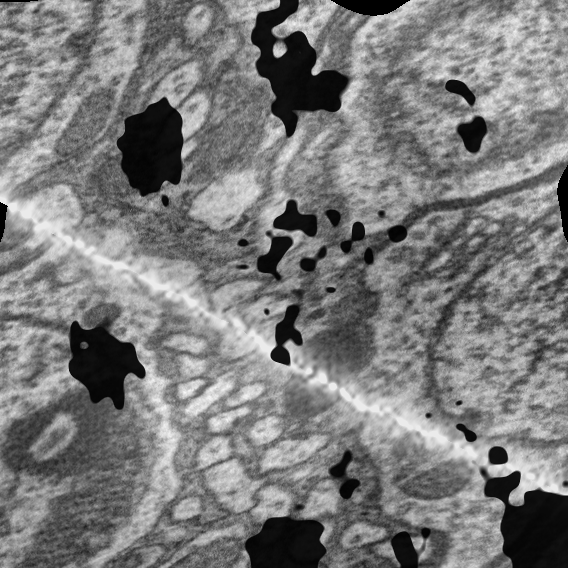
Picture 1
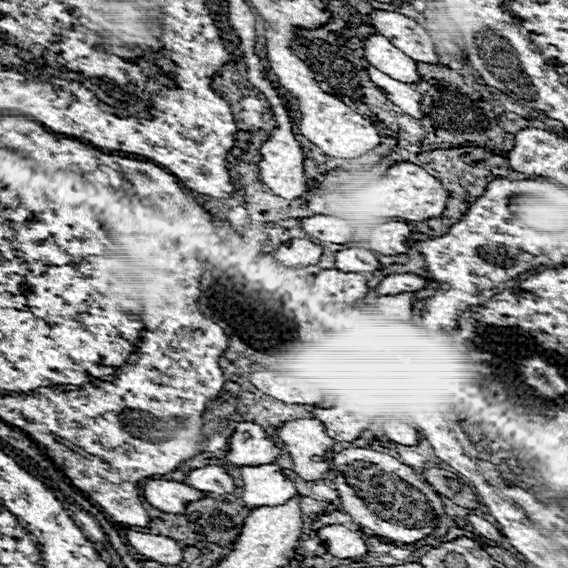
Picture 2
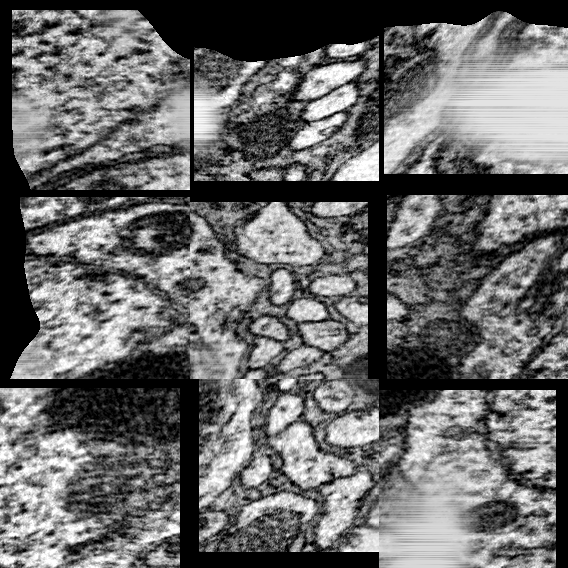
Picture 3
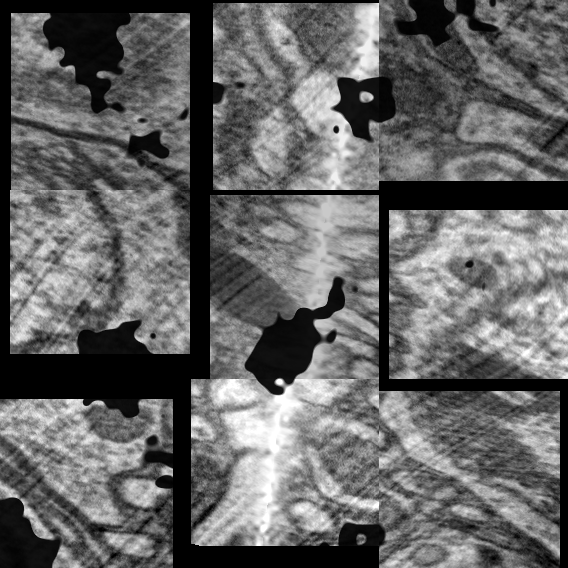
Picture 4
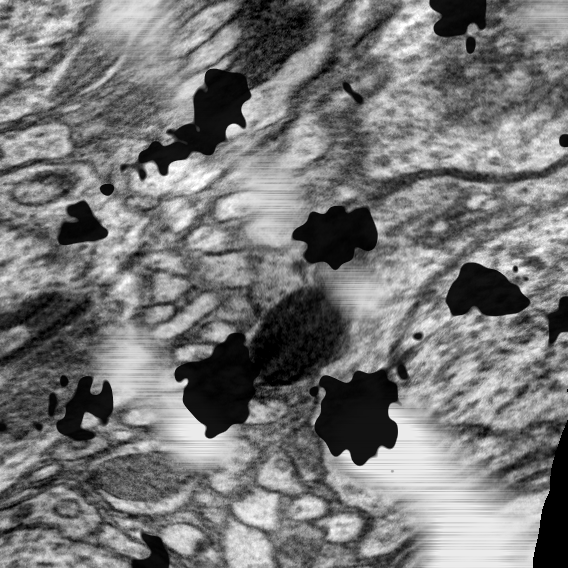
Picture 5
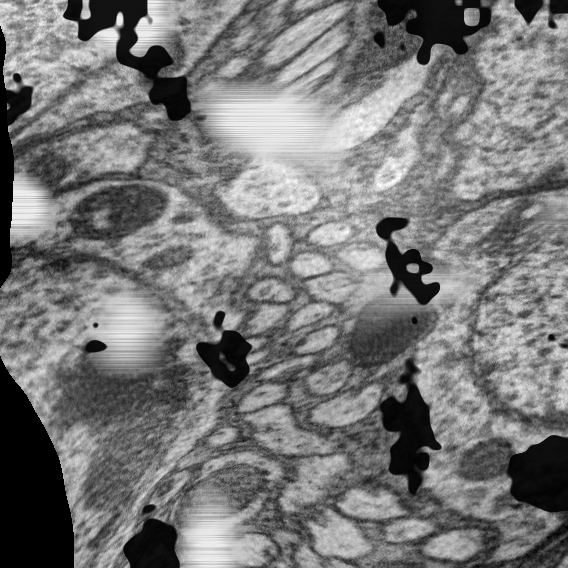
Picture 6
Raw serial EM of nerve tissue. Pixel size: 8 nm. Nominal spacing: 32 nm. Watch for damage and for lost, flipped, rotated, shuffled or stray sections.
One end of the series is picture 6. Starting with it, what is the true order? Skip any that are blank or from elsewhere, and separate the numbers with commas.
6, 3, 5, 2, 4, 1

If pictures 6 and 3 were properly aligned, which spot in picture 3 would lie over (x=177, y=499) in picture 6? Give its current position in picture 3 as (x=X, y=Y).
(x=213, y=543)

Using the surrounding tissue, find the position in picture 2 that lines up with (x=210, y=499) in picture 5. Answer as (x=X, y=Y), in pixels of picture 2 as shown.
(x=316, y=491)

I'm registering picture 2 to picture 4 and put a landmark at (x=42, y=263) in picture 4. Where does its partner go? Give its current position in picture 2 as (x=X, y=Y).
(x=66, y=323)

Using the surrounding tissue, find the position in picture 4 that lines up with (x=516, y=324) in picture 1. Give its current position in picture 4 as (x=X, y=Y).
(x=18, y=206)

